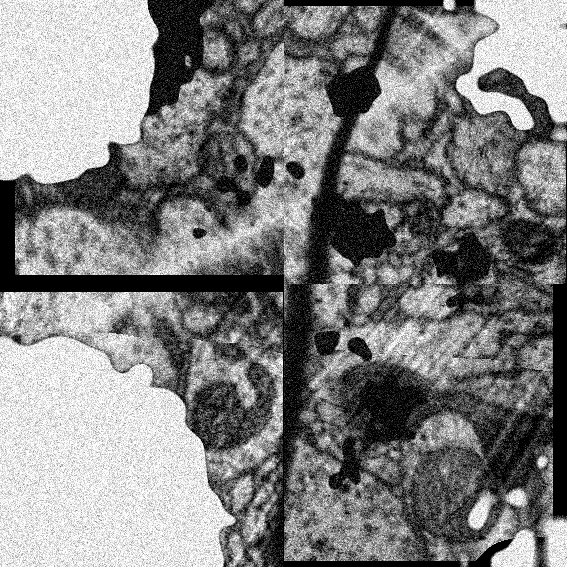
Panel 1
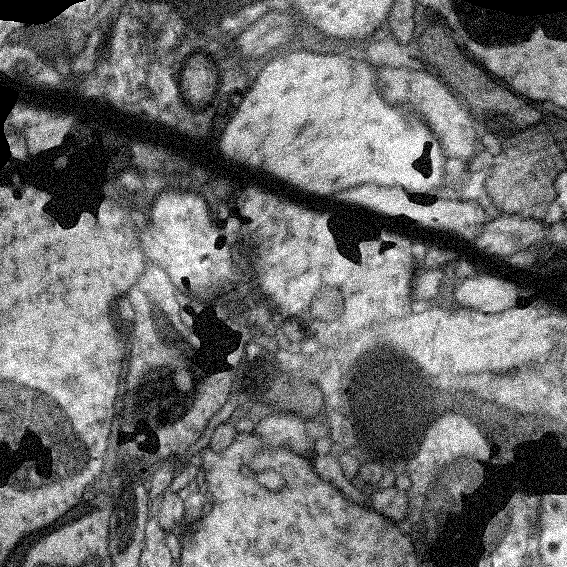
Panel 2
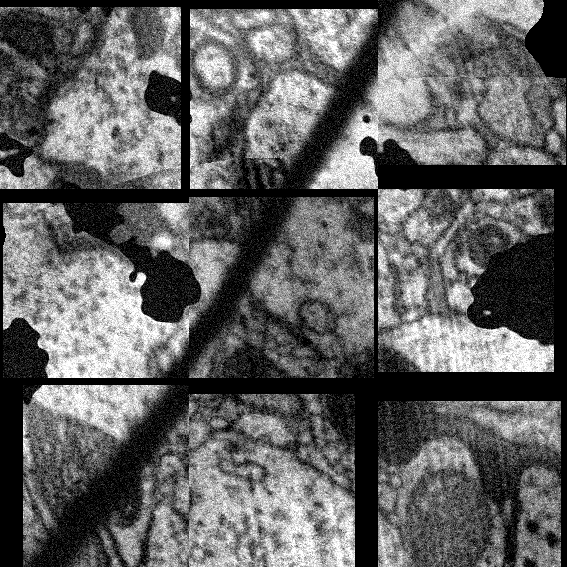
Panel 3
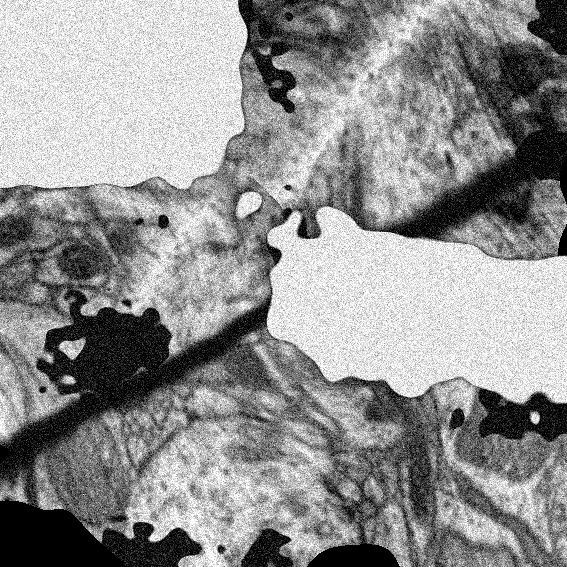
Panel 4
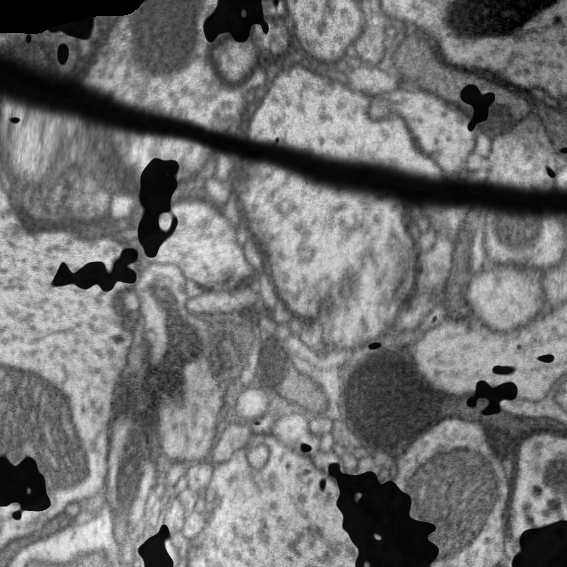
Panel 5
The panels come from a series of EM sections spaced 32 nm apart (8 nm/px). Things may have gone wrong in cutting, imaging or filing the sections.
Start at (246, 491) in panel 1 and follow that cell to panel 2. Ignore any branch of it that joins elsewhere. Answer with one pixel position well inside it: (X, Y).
(163, 478)

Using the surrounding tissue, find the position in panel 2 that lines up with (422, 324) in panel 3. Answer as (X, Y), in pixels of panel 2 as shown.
(431, 316)

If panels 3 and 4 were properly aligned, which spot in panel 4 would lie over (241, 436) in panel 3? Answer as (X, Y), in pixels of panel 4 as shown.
(241, 420)

